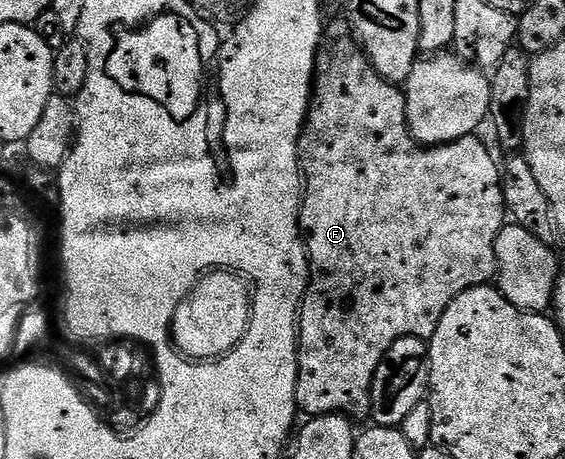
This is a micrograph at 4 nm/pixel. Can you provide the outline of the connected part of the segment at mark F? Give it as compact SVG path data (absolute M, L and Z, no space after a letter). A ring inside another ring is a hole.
M353 37L350 38L338 38L334 43L330 43L330 40L323 41L318 52L316 77L312 87L312 101L306 116L306 124L302 127L302 135L298 141L298 165L302 168L302 180L304 183L304 189L302 191L302 232L305 235L306 256L310 259L310 282L306 286L305 296L302 297L302 308L298 316L298 379L296 380L296 400L298 401L299 411L303 415L306 414L306 416L317 416L320 414L345 414L347 416L355 416L354 414L362 414L362 416L369 415L372 380L376 376L376 368L380 368L380 360L384 360L388 348L392 348L392 344L396 344L396 340L400 340L404 336L416 336L417 338L429 340L436 332L436 324L440 324L440 316L444 316L444 311L448 309L448 304L452 304L452 300L456 296L460 296L460 292L464 292L468 288L485 286L495 281L498 273L496 236L500 236L502 227L507 225L508 222L508 207L502 195L502 184L500 181L500 162L497 162L490 155L489 148L478 139L478 136L461 138L455 142L445 142L442 146L424 146L421 142L417 142L410 135L410 129L408 128L405 93L395 83L384 80L384 76L380 76L380 72L376 72L376 68L371 64L370 59L356 45L355 39Z

